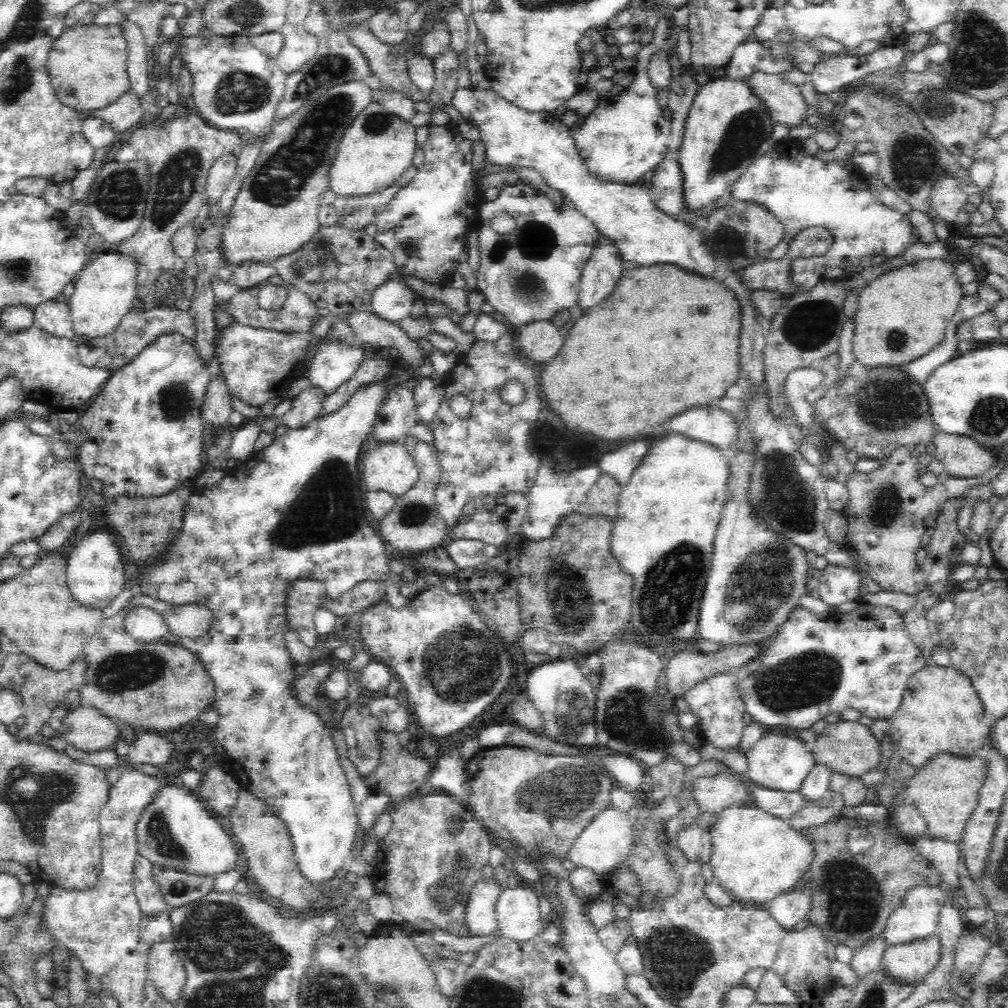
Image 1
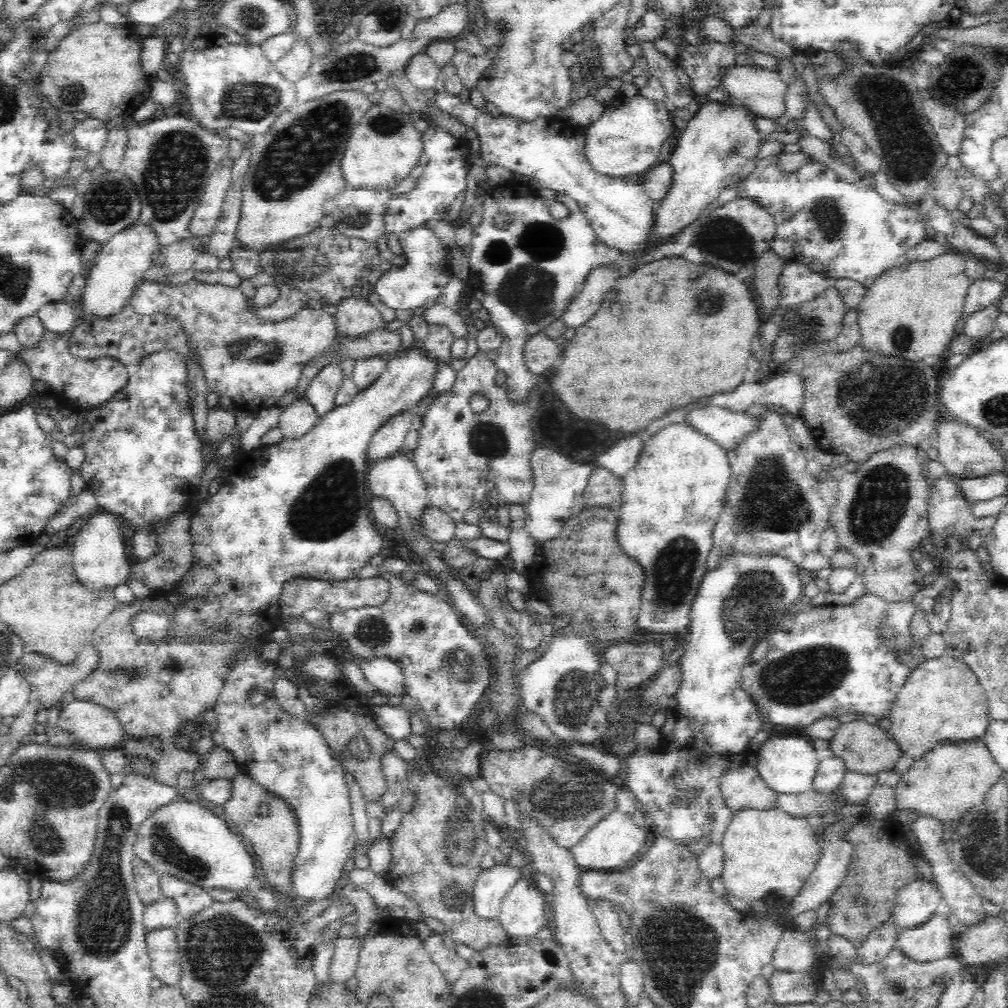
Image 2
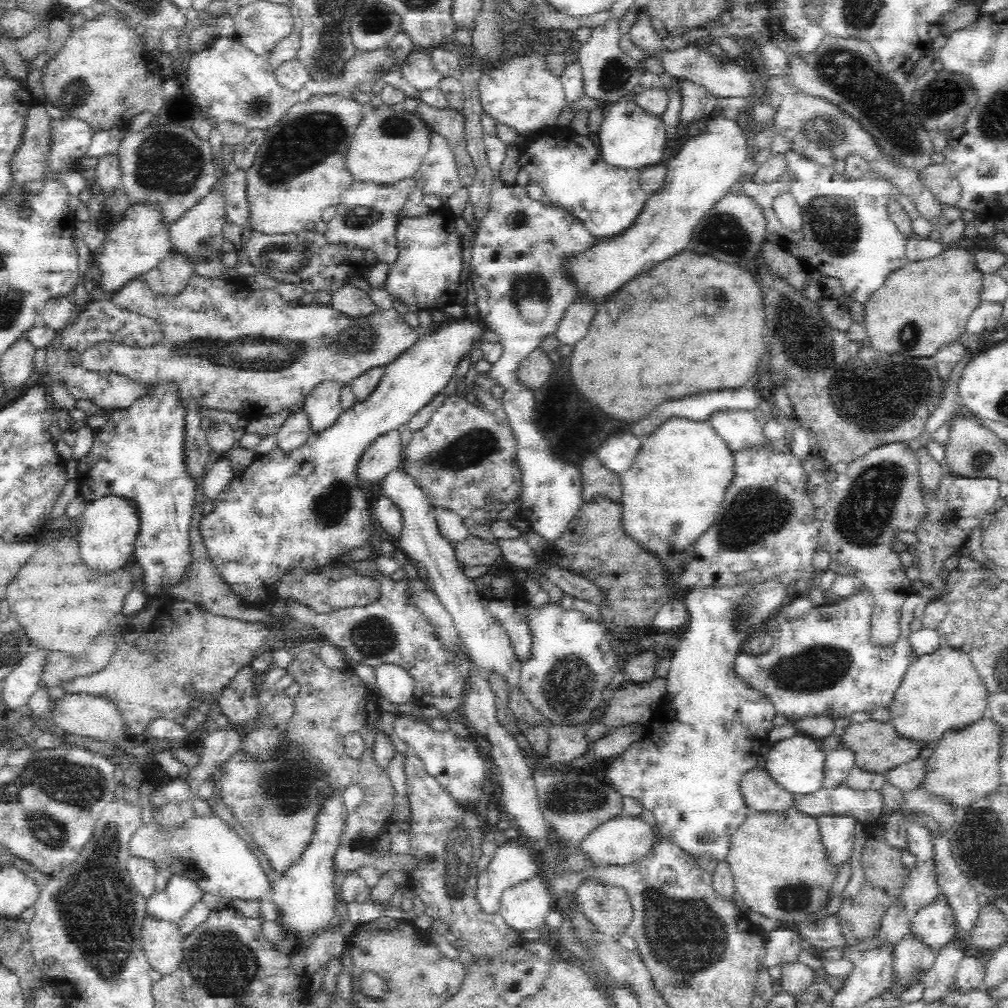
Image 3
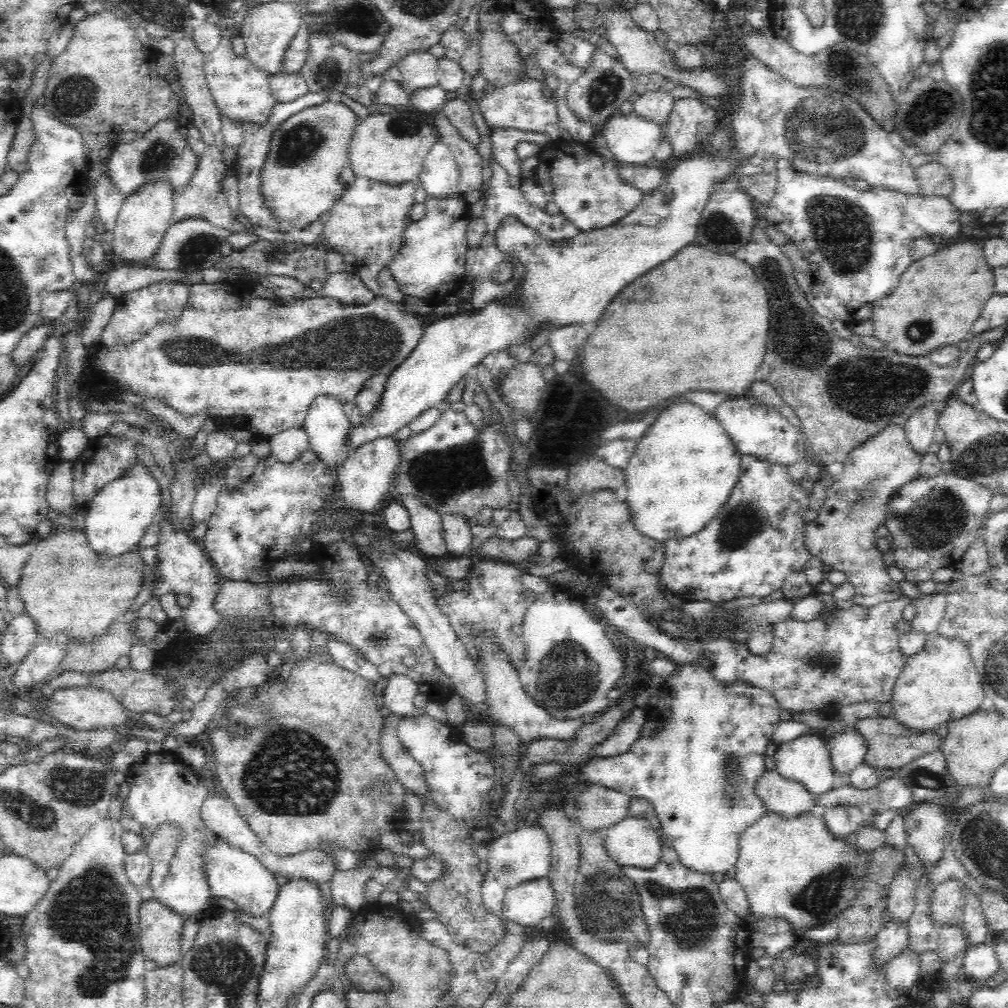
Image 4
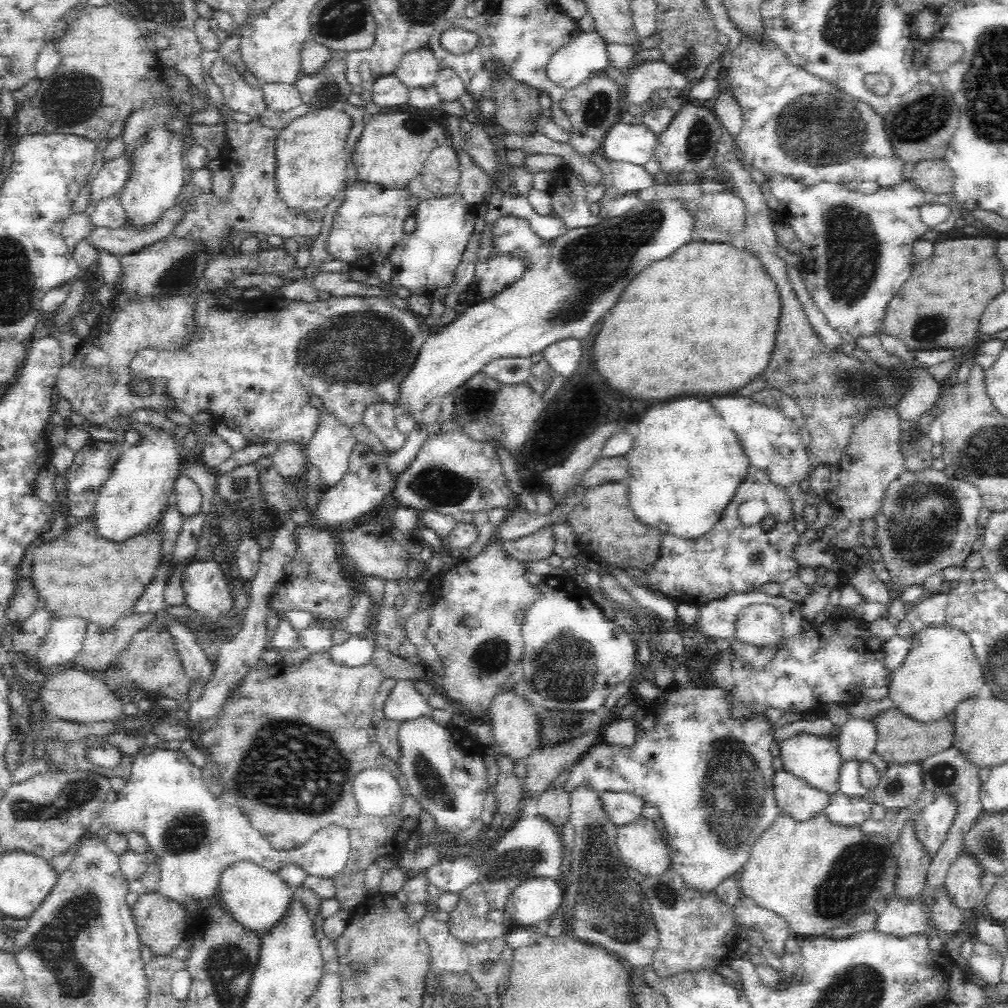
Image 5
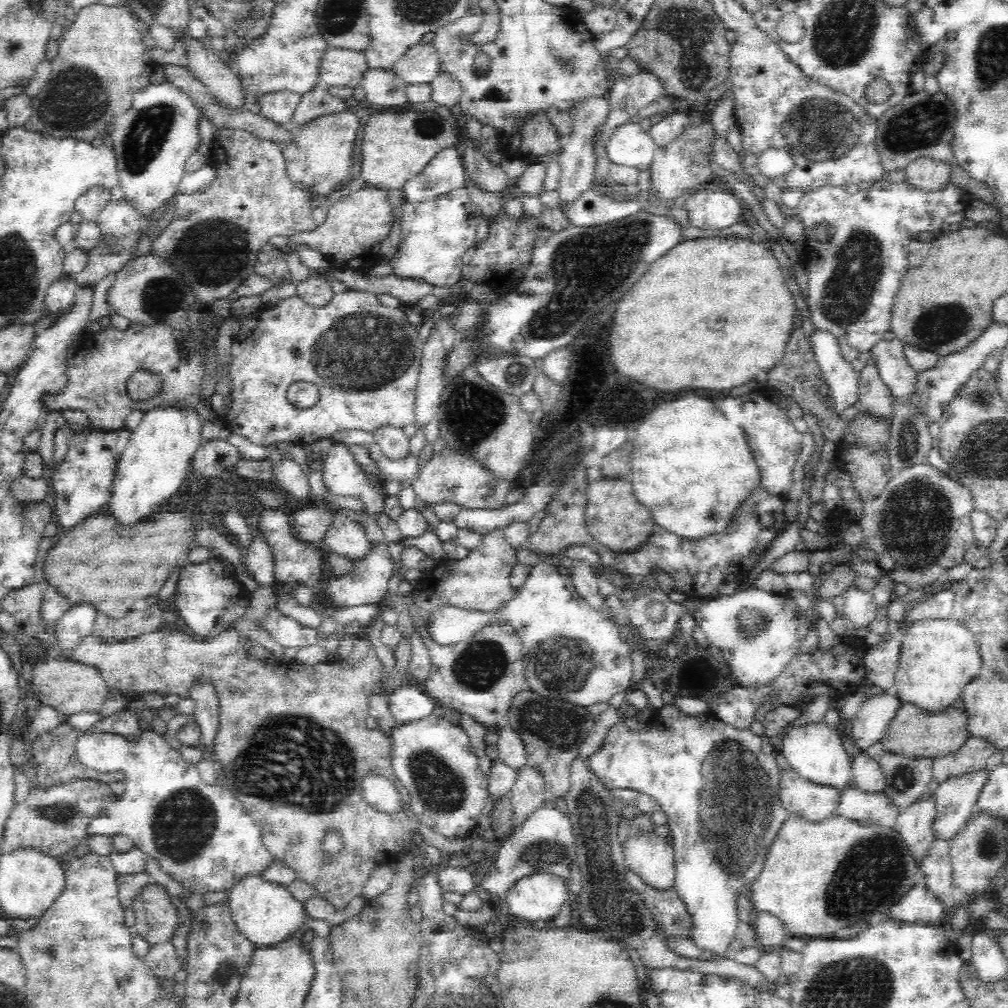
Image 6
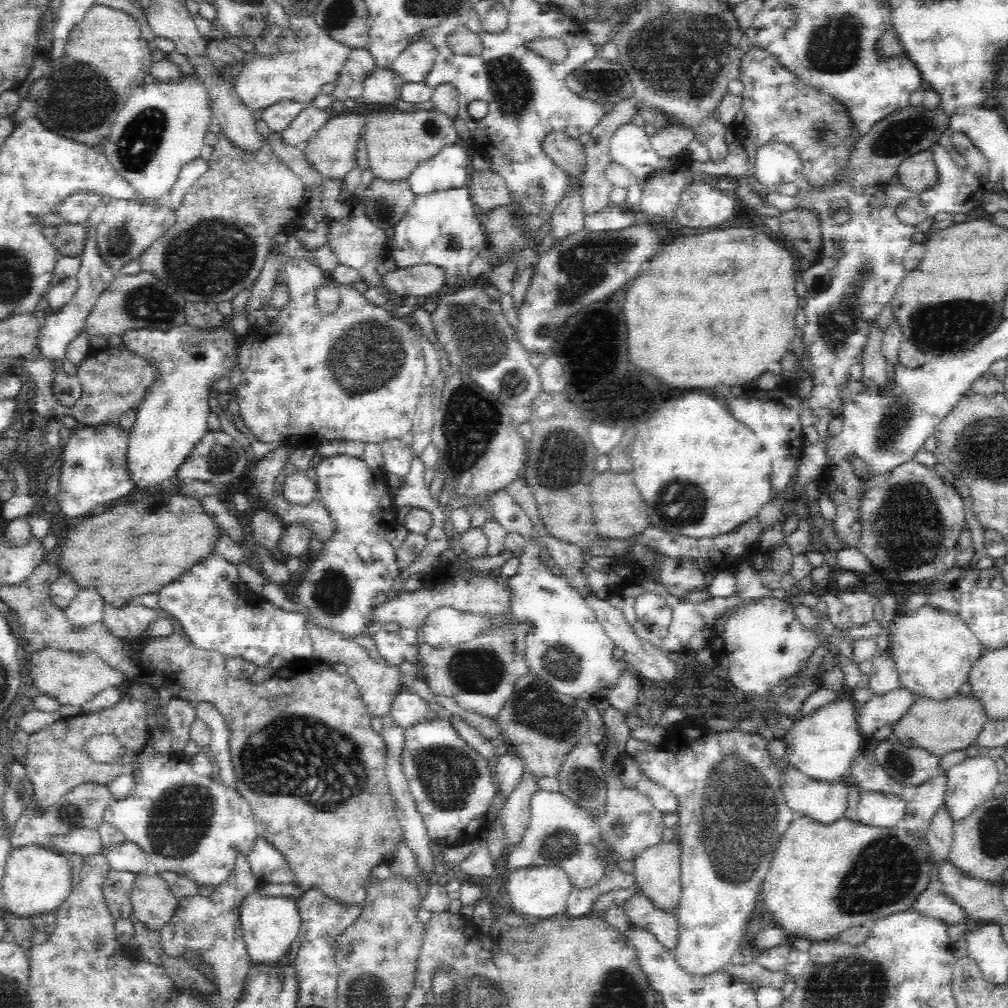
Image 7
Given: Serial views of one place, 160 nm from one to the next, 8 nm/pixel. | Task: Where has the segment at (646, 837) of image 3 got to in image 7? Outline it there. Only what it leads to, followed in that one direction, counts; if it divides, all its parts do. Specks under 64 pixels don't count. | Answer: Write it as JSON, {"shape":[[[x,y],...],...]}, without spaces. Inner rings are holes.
{"shape":[[[660,842],[642,849],[633,860],[635,881],[652,904],[668,912],[681,897],[680,849],[674,842]]]}

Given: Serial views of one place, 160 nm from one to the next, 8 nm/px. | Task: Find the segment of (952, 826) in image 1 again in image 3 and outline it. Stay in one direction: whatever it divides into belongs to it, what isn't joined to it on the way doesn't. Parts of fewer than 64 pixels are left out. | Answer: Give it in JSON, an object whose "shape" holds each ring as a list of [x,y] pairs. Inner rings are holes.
{"shape":[[[981,719],[972,727],[964,728],[962,731],[954,731],[942,736],[942,739],[935,746],[934,754],[926,761],[926,776],[923,777],[922,788],[924,792],[932,794],[938,800],[948,800],[954,808],[970,808],[974,801],[994,792],[1000,785],[1001,773],[1000,763],[1000,728],[988,719]]]}

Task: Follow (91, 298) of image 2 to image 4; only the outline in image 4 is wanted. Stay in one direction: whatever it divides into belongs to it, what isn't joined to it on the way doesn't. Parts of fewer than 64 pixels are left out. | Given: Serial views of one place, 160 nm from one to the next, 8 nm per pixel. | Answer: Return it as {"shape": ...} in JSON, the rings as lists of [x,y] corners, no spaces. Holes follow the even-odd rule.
{"shape":[[[154,182],[154,184],[146,184],[136,194],[125,197],[120,213],[118,213],[116,227],[112,231],[114,240],[110,242],[114,258],[122,260],[127,266],[150,264],[158,255],[163,237],[171,226],[175,213],[174,196],[170,184]]]}

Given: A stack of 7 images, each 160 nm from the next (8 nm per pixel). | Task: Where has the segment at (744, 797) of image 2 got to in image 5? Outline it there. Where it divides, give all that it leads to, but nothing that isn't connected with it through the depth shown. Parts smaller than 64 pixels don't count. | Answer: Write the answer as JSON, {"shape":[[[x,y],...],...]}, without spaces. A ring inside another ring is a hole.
{"shape":[[[785,771],[775,772],[773,795],[780,814],[791,816],[798,822],[822,813],[831,797]]]}

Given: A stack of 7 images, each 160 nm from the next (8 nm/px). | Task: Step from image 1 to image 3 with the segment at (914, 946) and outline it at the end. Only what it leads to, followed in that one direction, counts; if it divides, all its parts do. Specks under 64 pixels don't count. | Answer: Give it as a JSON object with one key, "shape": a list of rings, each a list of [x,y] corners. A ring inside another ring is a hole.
{"shape":[[[942,893],[934,904],[926,906],[909,919],[909,934],[934,952],[940,952],[959,938],[951,906],[948,906]]]}

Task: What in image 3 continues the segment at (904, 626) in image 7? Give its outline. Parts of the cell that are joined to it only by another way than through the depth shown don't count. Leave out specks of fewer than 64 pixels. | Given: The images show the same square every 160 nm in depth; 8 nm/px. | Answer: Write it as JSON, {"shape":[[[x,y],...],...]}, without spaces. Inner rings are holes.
{"shape":[[[941,646],[930,654],[918,656],[910,664],[890,704],[889,721],[902,739],[922,747],[930,746],[947,733],[962,731],[983,719],[988,696],[969,656],[955,648]]]}

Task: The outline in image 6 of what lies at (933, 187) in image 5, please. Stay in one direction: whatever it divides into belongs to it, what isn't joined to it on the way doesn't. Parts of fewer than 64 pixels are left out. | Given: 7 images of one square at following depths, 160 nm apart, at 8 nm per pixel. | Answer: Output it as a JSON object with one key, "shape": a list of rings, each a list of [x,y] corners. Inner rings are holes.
{"shape":[[[918,158],[905,168],[905,179],[910,186],[924,192],[941,191],[952,180],[950,166],[933,158]]]}

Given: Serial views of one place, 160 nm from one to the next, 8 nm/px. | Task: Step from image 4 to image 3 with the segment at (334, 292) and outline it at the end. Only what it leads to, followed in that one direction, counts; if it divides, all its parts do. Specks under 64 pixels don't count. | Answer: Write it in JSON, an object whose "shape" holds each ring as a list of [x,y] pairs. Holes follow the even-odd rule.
{"shape":[[[344,286],[331,295],[331,307],[341,312],[346,318],[364,318],[378,309],[369,294],[356,286]]]}

